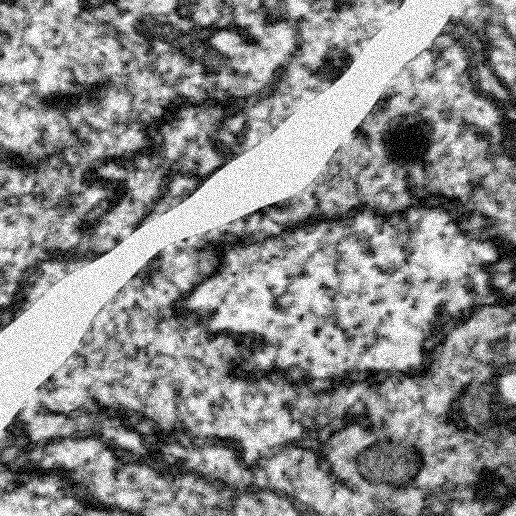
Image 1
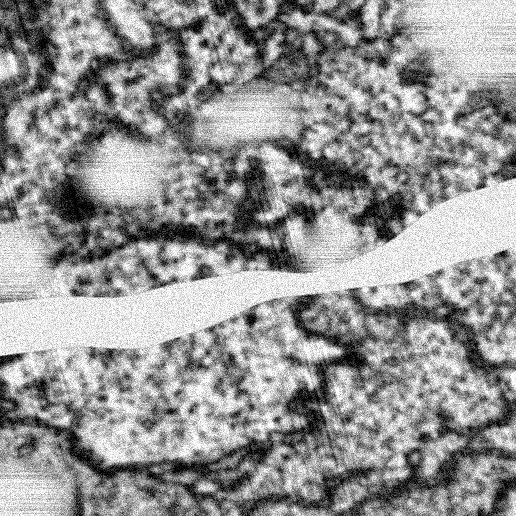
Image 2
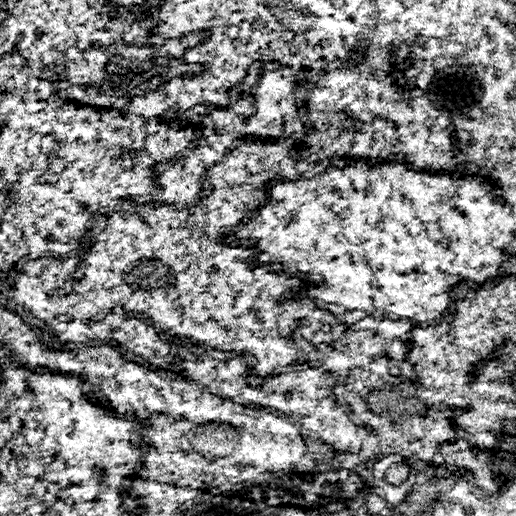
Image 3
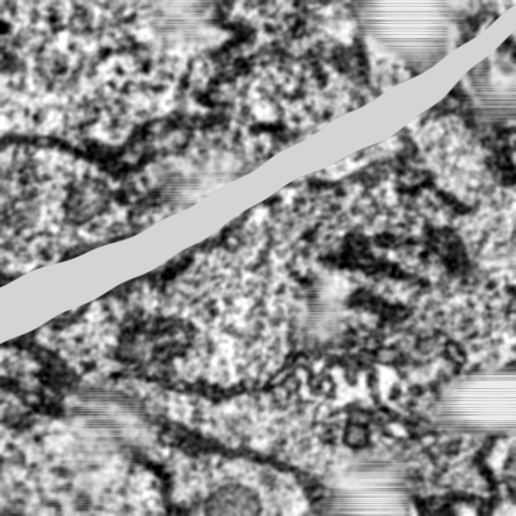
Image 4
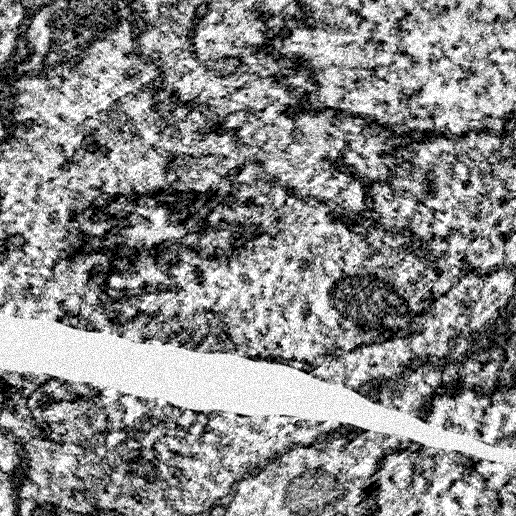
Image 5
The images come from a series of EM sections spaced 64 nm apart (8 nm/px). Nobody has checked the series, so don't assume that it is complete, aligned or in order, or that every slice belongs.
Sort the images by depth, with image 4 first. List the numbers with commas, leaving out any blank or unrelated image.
4, 5, 3, 1, 2

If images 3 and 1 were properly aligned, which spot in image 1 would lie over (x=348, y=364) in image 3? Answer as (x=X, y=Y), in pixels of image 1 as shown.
(x=333, y=427)

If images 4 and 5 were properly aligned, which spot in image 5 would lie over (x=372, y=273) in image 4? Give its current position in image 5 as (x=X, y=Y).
(x=141, y=244)

